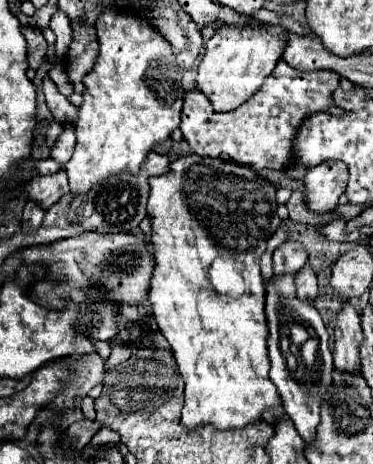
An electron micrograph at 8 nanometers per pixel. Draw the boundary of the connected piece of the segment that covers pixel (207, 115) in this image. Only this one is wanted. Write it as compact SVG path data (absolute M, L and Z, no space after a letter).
M279 61L273 73L265 79L261 89L247 101L243 107L237 107L233 111L217 113L213 111L211 103L201 91L191 91L185 95L183 103L183 125L179 127L191 145L191 149L197 155L203 157L219 157L219 155L229 155L233 161L237 161L243 167L249 167L253 171L261 169L277 169L283 171L287 167L287 159L291 159L291 143L297 131L297 125L311 113L315 111L331 111L335 113L335 105L331 103L331 91L339 87L339 75L331 71L315 71L315 73L301 73L289 67L285 61Z

